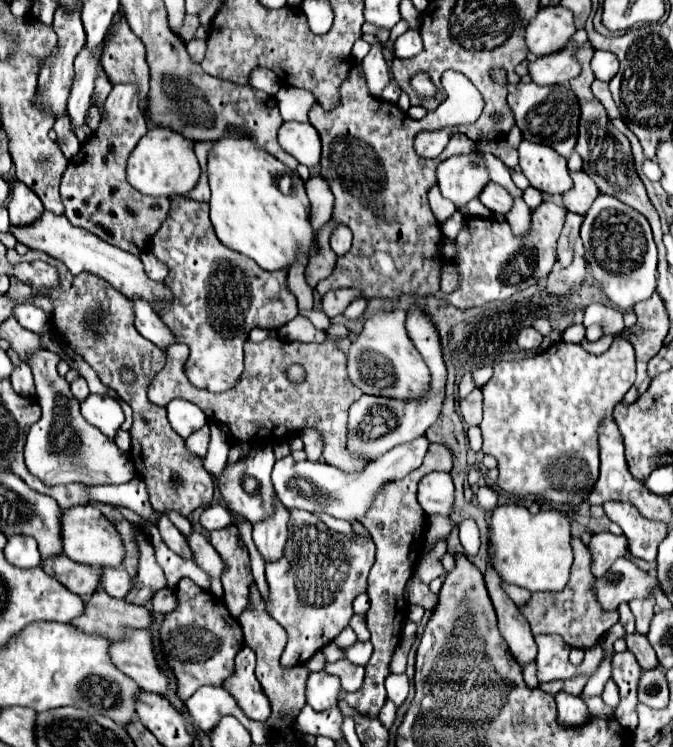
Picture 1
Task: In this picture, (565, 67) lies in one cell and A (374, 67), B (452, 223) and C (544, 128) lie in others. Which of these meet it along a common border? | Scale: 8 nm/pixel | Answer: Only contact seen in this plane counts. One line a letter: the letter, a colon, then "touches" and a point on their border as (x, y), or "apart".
A: apart
B: apart
C: touches (549, 85)

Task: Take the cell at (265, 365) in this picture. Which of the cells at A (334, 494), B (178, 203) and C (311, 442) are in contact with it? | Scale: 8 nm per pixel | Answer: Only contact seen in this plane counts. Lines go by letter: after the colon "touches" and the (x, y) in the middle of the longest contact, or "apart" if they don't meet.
A: touches (342, 468)
B: touches (207, 389)
C: touches (322, 437)

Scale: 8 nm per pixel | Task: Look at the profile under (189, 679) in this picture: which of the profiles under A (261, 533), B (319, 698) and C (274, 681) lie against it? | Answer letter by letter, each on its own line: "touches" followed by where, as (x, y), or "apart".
A: apart
B: apart
C: touches (242, 630)

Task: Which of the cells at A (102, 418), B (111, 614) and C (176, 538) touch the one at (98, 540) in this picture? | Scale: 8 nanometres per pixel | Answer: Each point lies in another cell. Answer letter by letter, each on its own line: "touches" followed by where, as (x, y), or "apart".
A: apart
B: apart
C: apart

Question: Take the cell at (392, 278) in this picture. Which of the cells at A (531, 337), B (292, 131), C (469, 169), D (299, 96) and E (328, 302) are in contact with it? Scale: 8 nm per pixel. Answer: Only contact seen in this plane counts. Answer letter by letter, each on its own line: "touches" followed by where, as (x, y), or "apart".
A: apart
B: touches (319, 138)
C: touches (446, 158)
D: touches (309, 110)
E: touches (345, 287)

